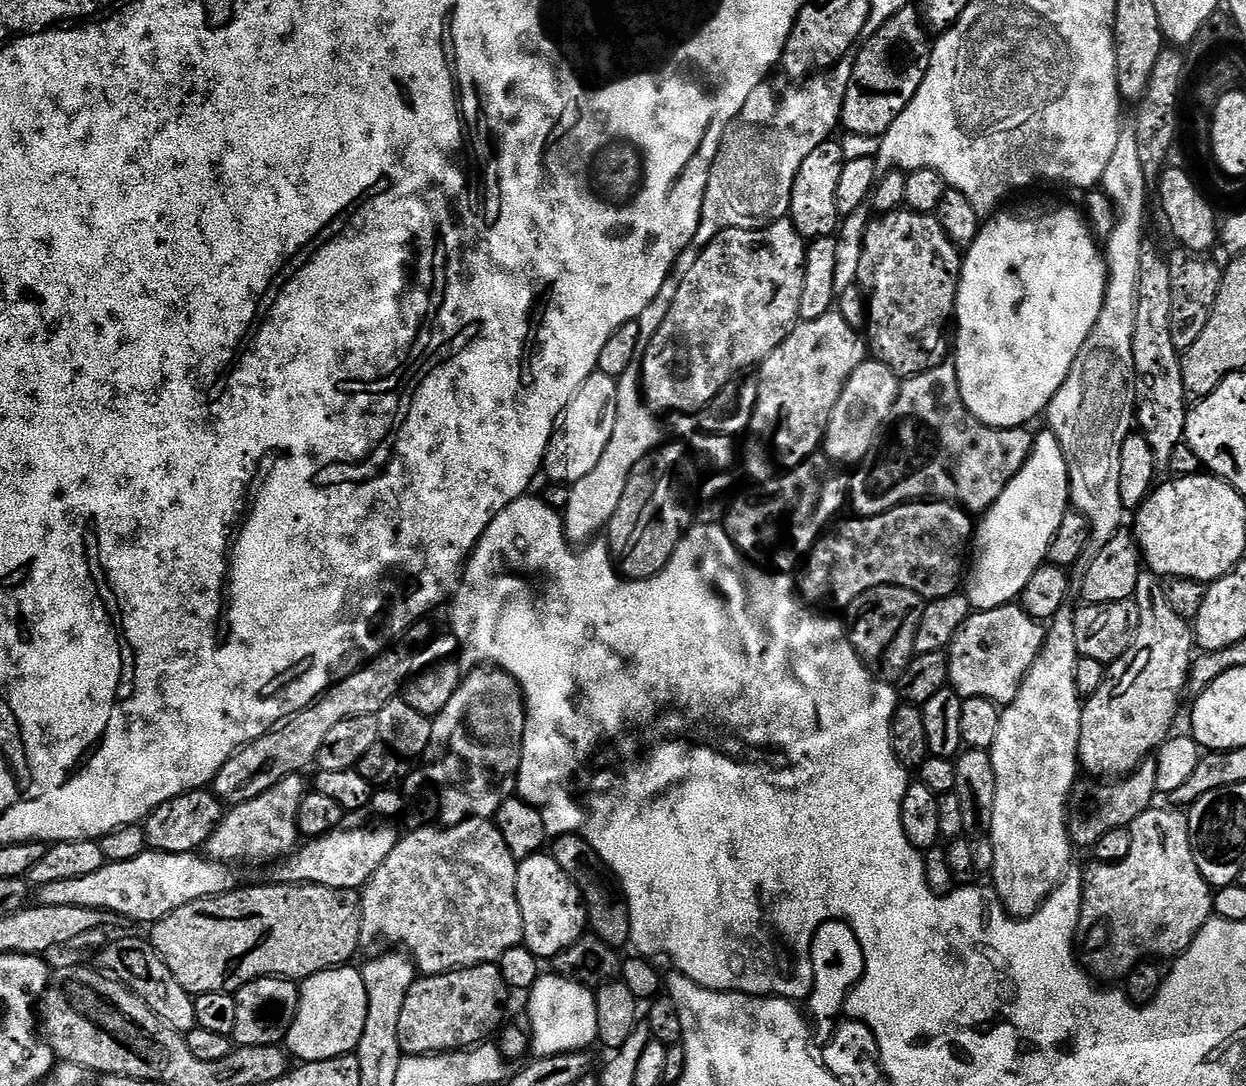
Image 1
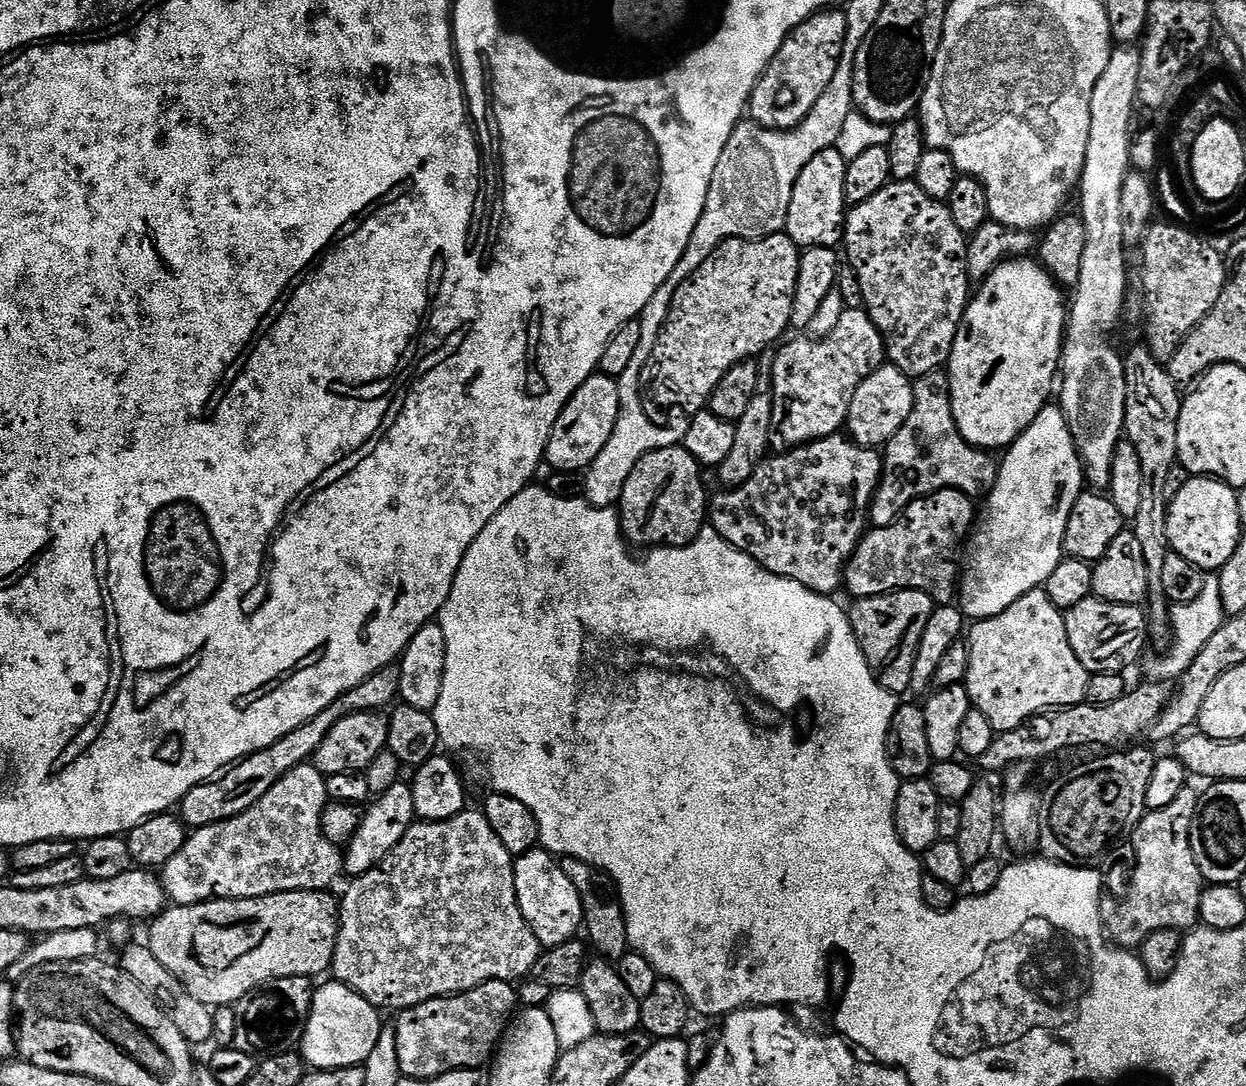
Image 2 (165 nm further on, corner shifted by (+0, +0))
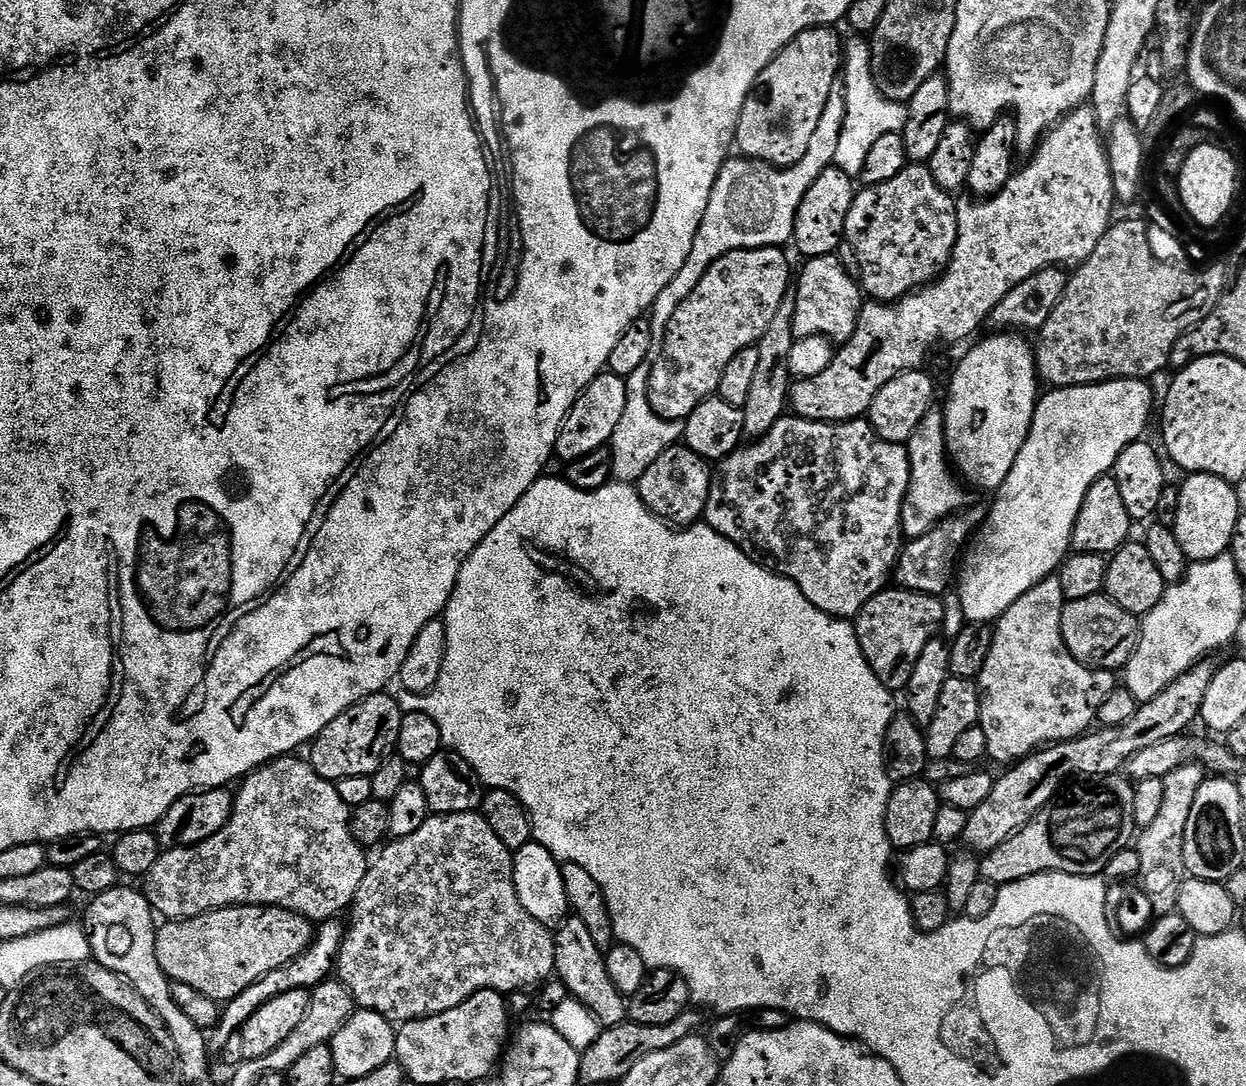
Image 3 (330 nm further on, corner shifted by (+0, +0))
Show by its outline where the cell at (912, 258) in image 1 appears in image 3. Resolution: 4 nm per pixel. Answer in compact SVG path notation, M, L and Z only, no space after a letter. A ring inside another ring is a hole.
M913 163L894 174L890 182L861 187L852 200L850 214L846 214L844 227L844 240L858 258L858 283L863 295L876 302L899 302L909 292L937 279L952 258L957 234L956 200L934 182L934 174L930 174L927 164Z

